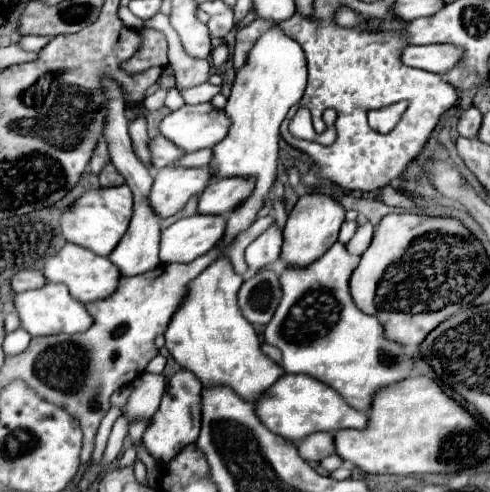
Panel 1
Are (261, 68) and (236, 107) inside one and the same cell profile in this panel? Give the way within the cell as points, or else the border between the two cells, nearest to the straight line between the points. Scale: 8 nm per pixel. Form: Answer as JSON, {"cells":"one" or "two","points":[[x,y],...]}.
{"cells":"one","points":[[250,88]]}

